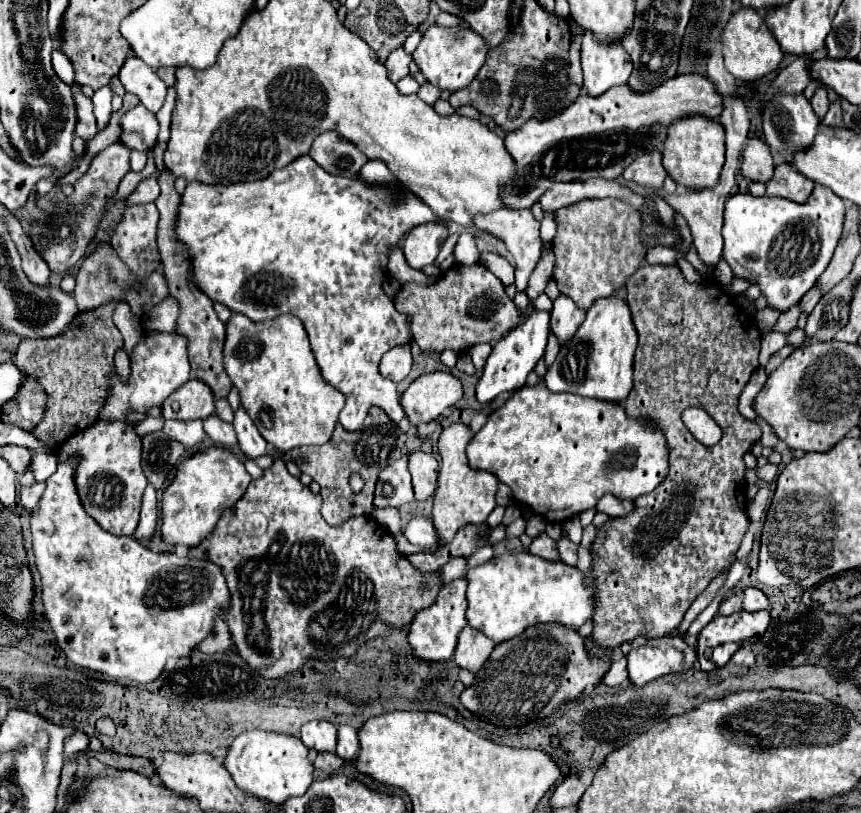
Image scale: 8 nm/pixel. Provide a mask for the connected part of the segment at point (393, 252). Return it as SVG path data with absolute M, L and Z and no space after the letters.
M392 246L390 248L390 260L388 260L388 272L392 278L400 280L400 282L406 282L406 280L418 280L420 284L428 282L428 276L420 270L414 270L406 264L406 258L402 254L402 248L400 246Z

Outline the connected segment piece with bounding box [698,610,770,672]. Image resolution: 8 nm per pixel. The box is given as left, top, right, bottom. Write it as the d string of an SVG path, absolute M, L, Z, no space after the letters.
M740 610L740 612L734 612L732 616L714 616L712 622L708 626L704 626L698 636L698 662L700 662L702 670L712 672L716 668L722 668L740 646L744 646L752 638L764 634L768 624L770 624L768 610L754 612L754 614Z

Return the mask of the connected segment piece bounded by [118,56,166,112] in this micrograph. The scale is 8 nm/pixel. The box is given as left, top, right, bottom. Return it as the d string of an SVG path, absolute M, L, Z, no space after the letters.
M128 56L118 78L126 92L136 94L150 112L158 112L162 108L166 98L166 84L154 74L148 64L138 60L136 56Z

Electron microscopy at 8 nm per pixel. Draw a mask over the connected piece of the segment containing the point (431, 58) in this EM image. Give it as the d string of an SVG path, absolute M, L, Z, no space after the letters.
M430 26L424 32L418 48L414 50L412 60L418 64L420 72L432 86L456 92L460 88L466 88L474 80L474 76L478 74L478 70L486 60L486 52L488 52L486 42L476 32L470 32L470 28L466 26L454 26L454 28Z

